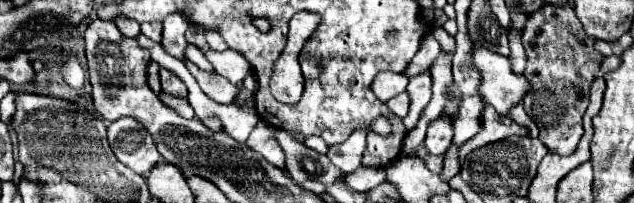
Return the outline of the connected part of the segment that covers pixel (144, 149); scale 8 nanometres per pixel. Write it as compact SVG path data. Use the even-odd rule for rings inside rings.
M120 118L108 126L108 142L116 158L140 176L148 176L160 162L152 136L134 118Z

